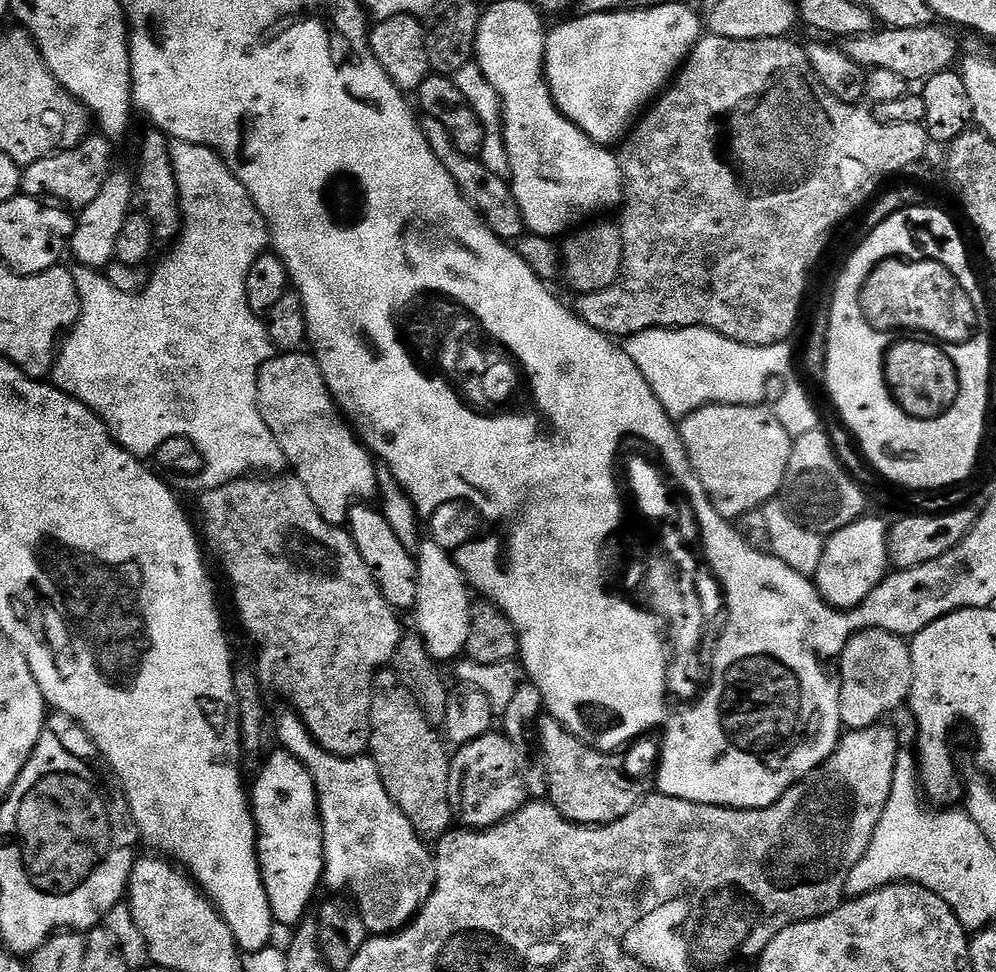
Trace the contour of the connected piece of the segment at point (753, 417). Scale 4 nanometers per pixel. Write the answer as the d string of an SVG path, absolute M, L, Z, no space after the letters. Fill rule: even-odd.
M707 404L683 417L678 424L694 476L700 479L701 486L708 491L708 496L716 507L715 515L729 522L746 515L747 512L762 509L784 487L784 475L790 462L793 437L788 435L775 411L768 409L767 412L766 409L767 407L759 404Z

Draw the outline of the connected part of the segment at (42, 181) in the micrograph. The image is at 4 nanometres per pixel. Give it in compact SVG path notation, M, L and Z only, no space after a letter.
M103 134L85 135L78 146L64 152L54 152L38 162L27 165L20 178L20 191L25 196L47 198L72 210L83 210L98 198L102 186L113 175L112 148L109 137Z

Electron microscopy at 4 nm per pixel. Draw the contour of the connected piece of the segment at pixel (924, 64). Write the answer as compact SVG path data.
M937 26L926 28L890 28L867 32L864 36L851 37L843 45L845 54L854 58L858 66L866 70L891 70L893 74L902 74L909 82L923 82L939 72L949 71L956 60L956 40L948 32Z

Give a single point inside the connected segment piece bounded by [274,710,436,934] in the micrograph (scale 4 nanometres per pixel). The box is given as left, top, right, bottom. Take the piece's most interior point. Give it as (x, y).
(370, 850)

